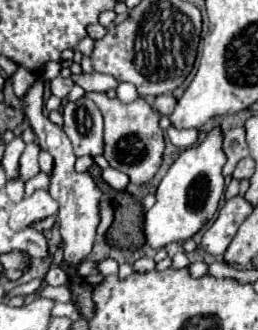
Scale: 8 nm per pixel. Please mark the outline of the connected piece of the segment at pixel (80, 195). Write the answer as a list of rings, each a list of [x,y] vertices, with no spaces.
[[[38,80],[30,90],[28,94],[22,98],[24,100],[24,114],[26,118],[30,120],[30,126],[38,138],[38,144],[42,150],[48,150],[52,156],[54,156],[54,172],[50,176],[50,196],[54,200],[58,200],[60,204],[60,212],[58,212],[58,222],[60,222],[60,236],[64,240],[64,260],[68,262],[68,270],[76,274],[76,264],[80,264],[92,250],[92,244],[94,244],[94,238],[96,238],[96,228],[98,228],[98,222],[100,222],[100,198],[102,198],[102,192],[100,188],[94,184],[92,176],[86,172],[86,174],[80,174],[74,170],[74,150],[72,150],[72,144],[70,144],[70,138],[66,136],[66,132],[52,124],[46,116],[44,116],[44,100],[42,100],[42,80]]]

